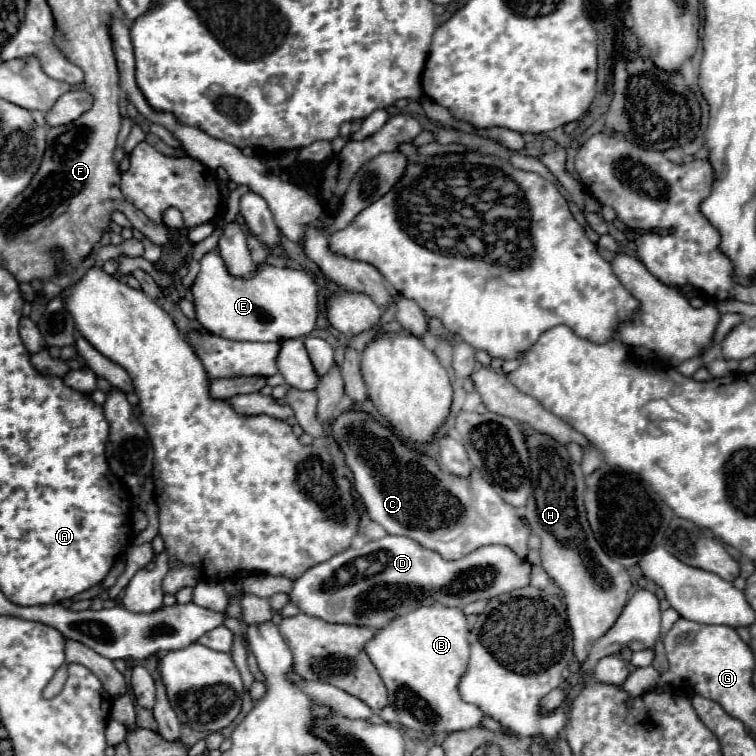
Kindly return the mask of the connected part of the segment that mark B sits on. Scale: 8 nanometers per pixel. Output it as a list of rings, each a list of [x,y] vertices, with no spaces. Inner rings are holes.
[[[433,604],[417,608],[399,620],[393,620],[365,644],[365,652],[379,670],[389,692],[389,704],[395,708],[403,728],[431,736],[431,734],[451,734],[483,726],[481,724],[483,712],[473,704],[463,702],[459,696],[459,680],[463,678],[469,660],[467,636],[469,636],[467,620],[459,608],[445,608],[441,604]]]

